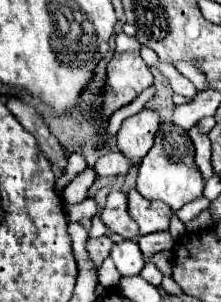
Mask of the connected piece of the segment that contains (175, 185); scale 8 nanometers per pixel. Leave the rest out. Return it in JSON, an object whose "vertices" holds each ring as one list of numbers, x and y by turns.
{"vertices":[[162,123,160,125,152,149,148,151,148,155,140,163,136,189,146,199,164,201,172,211,178,211,186,203,202,197,204,179,198,173,198,167,194,163,194,145,188,137,188,131,174,127,174,123]]}

